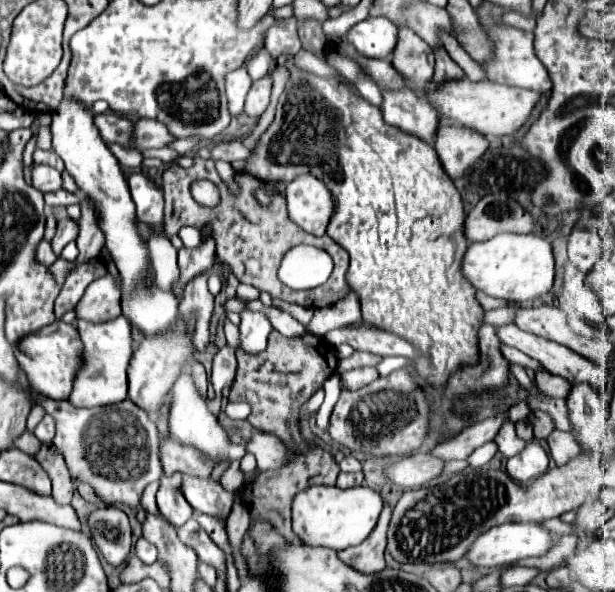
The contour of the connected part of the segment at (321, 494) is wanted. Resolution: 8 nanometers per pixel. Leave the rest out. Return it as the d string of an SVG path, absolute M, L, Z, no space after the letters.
M310 486L298 492L292 500L292 530L306 546L324 546L344 550L358 546L376 526L382 510L382 496L372 488L338 488L338 486Z

